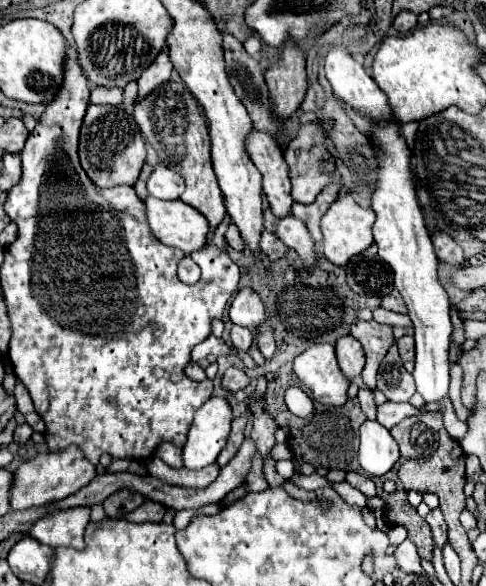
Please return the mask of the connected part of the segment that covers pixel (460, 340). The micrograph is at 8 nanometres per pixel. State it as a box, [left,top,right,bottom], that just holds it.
[450,306,466,345]

